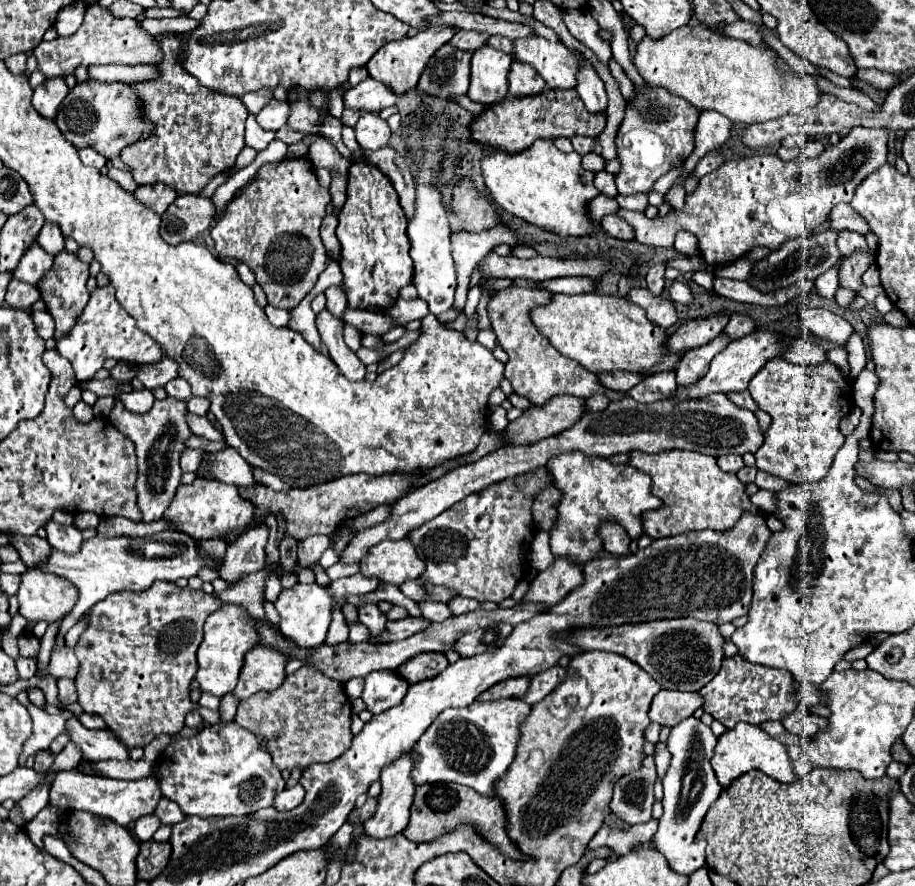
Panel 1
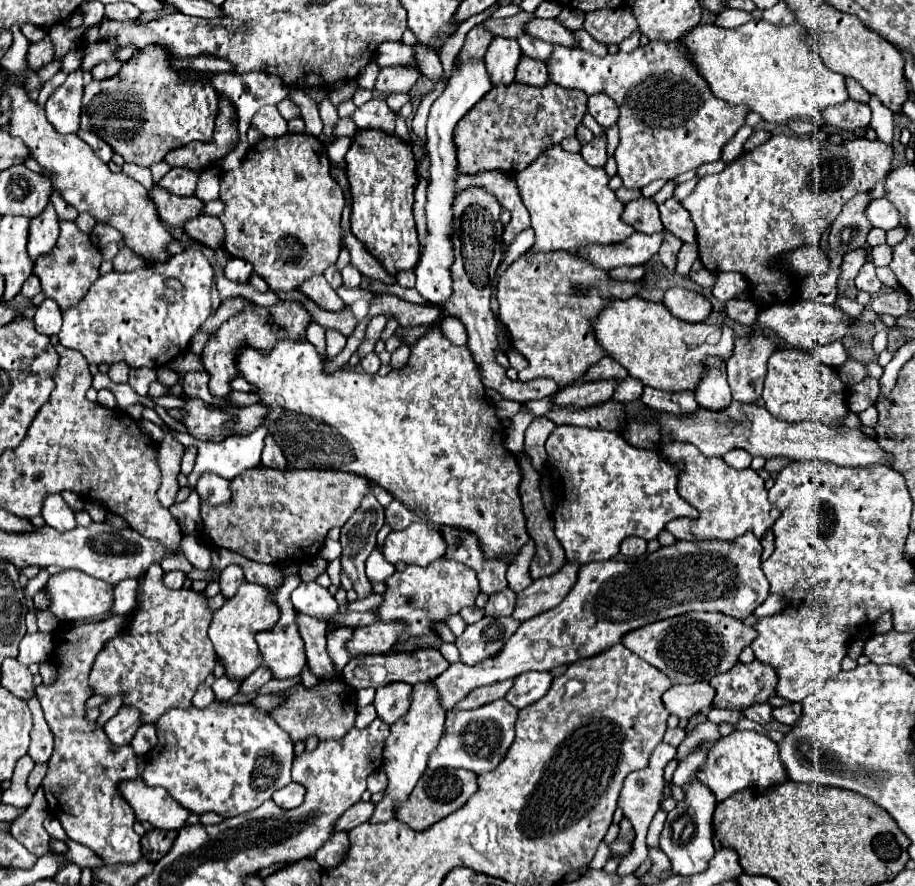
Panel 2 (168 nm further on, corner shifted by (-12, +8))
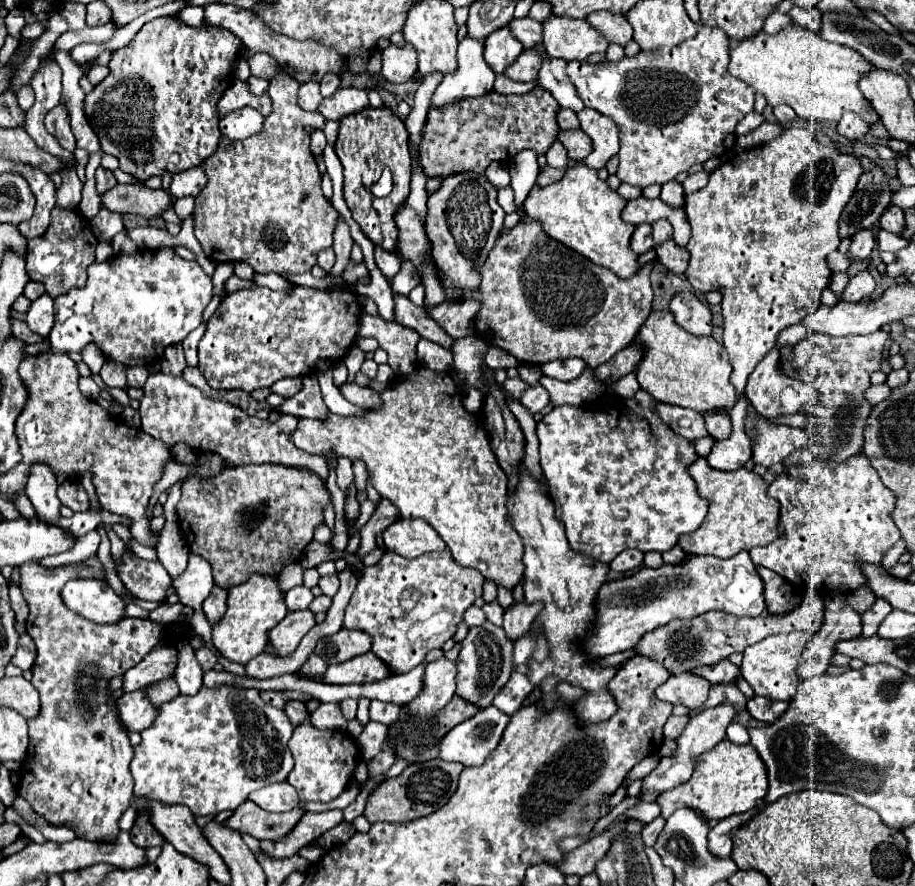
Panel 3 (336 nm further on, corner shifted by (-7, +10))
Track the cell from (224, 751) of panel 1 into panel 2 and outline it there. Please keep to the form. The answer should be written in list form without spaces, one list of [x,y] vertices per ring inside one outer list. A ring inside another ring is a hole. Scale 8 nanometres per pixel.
[[[214,700],[206,708],[190,706],[188,710],[168,710],[156,720],[158,744],[146,754],[146,768],[142,782],[146,786],[162,786],[168,794],[194,814],[216,812],[224,818],[254,810],[272,794],[292,782],[290,768],[294,758],[294,744],[290,736],[272,720],[268,712],[258,710],[254,704],[222,704]]]

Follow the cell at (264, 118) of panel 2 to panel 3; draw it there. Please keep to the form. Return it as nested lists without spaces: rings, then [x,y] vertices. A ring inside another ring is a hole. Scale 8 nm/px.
[[[245,106],[221,118],[219,128],[221,128],[221,134],[231,140],[245,140],[247,136],[259,134],[263,130],[263,120],[265,116],[261,112]]]

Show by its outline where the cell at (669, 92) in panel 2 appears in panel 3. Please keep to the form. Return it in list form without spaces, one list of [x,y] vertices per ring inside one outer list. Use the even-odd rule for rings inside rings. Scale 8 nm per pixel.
[[[699,26],[699,32],[695,34],[695,38],[691,40],[685,40],[683,44],[677,44],[675,48],[657,48],[655,52],[639,52],[637,56],[629,58],[625,56],[623,60],[619,62],[601,62],[601,64],[589,64],[589,62],[577,62],[577,60],[571,60],[567,62],[567,76],[571,78],[571,82],[575,84],[577,88],[577,94],[581,96],[581,100],[585,102],[587,108],[593,108],[609,118],[615,120],[615,124],[619,126],[619,140],[621,140],[621,150],[619,150],[619,168],[617,168],[617,178],[625,184],[631,184],[631,186],[639,186],[639,188],[645,188],[645,186],[651,186],[651,184],[665,184],[665,182],[671,182],[679,172],[687,172],[693,164],[703,164],[705,160],[709,158],[717,158],[721,154],[725,154],[727,150],[731,150],[735,146],[735,126],[737,122],[749,114],[753,110],[753,98],[755,98],[755,92],[741,80],[737,78],[731,78],[727,74],[727,64],[729,64],[729,38],[719,30],[719,28],[709,28],[709,26]]]

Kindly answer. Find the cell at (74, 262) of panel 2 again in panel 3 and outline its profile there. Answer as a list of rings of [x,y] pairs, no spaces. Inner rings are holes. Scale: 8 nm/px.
[[[55,206],[47,232],[27,244],[27,274],[31,280],[35,280],[35,274],[43,274],[41,282],[51,298],[57,298],[71,288],[81,288],[87,284],[87,268],[95,262],[95,244],[99,244],[95,232],[79,218],[77,210],[63,210]]]

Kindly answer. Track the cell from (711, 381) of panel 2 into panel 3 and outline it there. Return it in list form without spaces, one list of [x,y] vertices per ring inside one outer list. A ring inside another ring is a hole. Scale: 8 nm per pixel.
[[[707,412],[703,416],[705,416],[705,426],[715,440],[723,440],[731,434],[731,418],[727,416],[727,412],[719,412],[719,414]]]

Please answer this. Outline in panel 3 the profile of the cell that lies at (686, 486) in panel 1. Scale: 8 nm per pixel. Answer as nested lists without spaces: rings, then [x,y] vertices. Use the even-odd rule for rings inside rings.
[[[697,456],[697,460],[689,466],[689,474],[697,484],[697,492],[705,500],[709,500],[709,512],[695,532],[679,536],[679,546],[687,554],[711,554],[719,558],[731,558],[741,550],[767,546],[779,536],[779,504],[767,494],[769,484],[761,476],[745,468],[733,472],[715,470],[707,464],[703,456]]]

